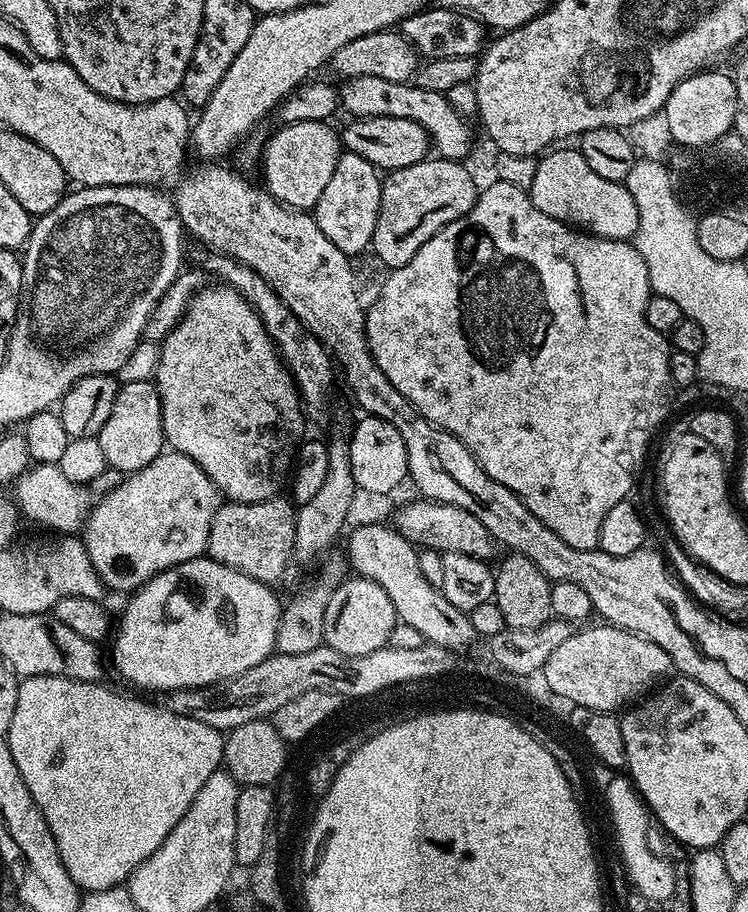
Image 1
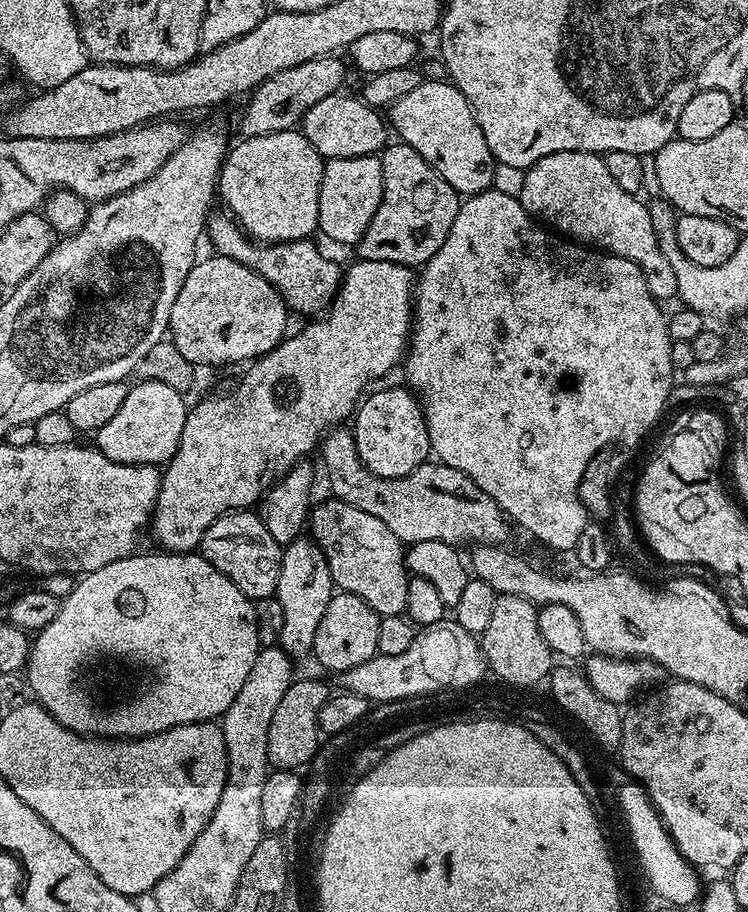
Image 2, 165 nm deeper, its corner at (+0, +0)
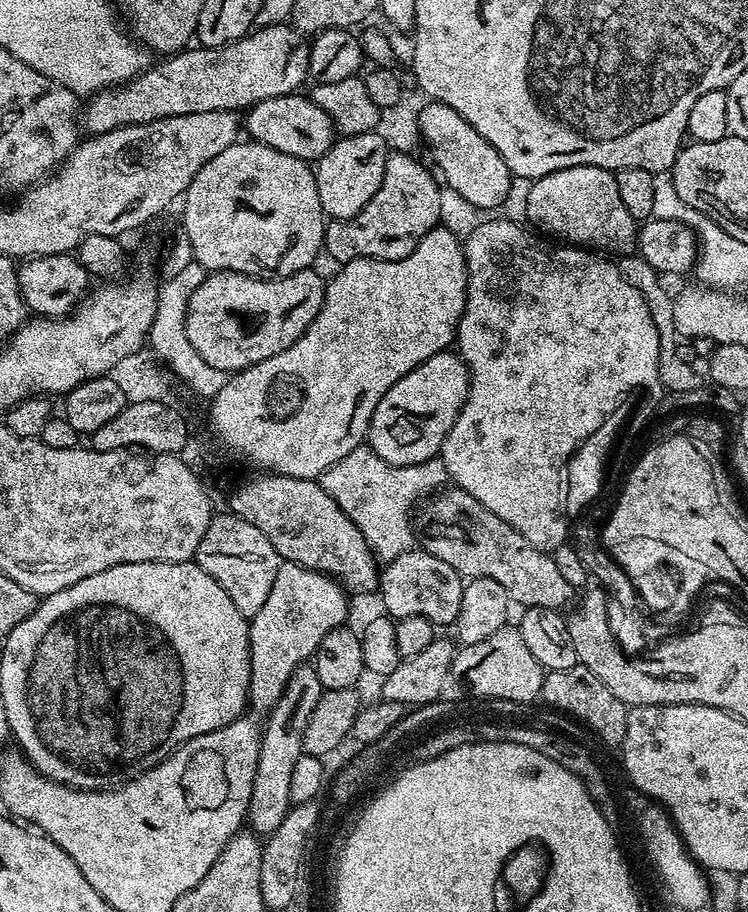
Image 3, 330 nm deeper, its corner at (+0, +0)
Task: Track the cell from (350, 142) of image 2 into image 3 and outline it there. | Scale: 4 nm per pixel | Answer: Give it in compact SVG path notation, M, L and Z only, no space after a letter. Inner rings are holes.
M293 94L290 96L279 96L278 98L266 98L252 105L246 112L246 132L248 132L253 141L257 144L265 144L274 150L282 150L282 154L290 154L299 160L315 162L320 160L338 139L338 133L335 126L332 125L332 119L307 95Z

